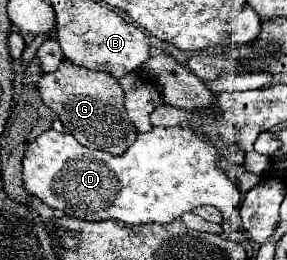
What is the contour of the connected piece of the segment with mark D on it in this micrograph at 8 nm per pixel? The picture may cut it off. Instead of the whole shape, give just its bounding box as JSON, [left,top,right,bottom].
[23,127,241,225]

